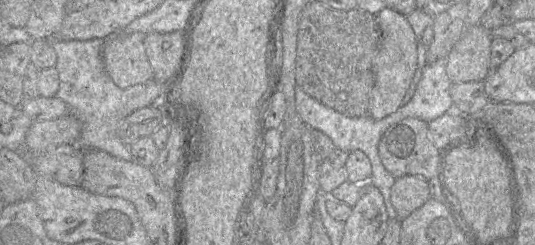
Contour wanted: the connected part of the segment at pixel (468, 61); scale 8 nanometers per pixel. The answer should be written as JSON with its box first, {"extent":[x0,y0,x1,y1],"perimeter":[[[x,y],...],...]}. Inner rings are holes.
{"extent":[446,24,491,83],"perimeter":[[[479,24],[464,31],[447,57],[446,72],[452,83],[485,82],[491,72],[491,31]]]}

